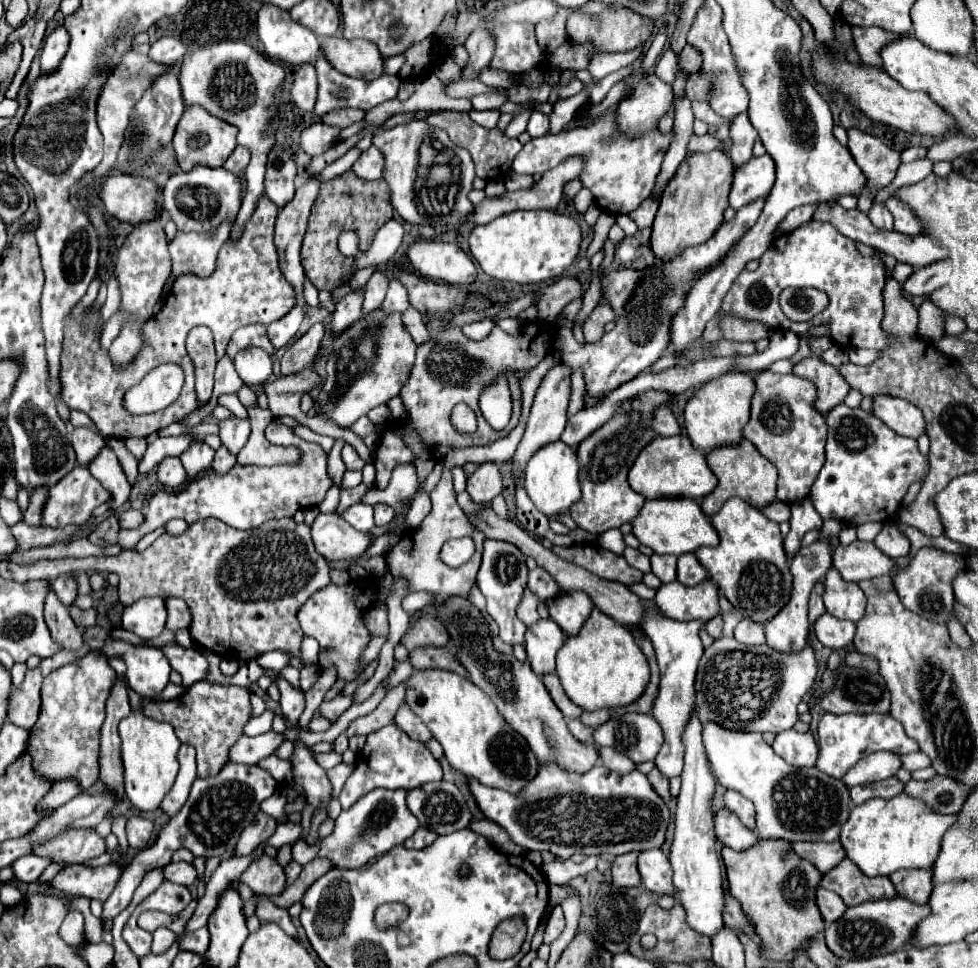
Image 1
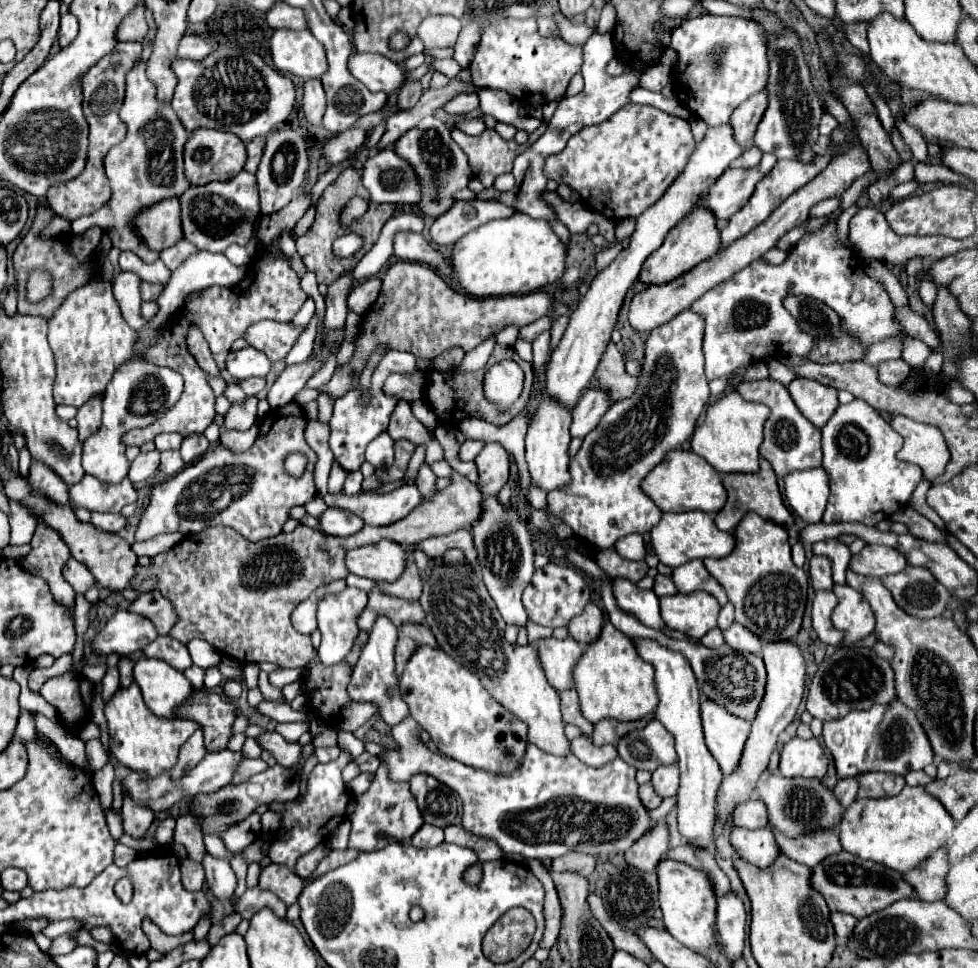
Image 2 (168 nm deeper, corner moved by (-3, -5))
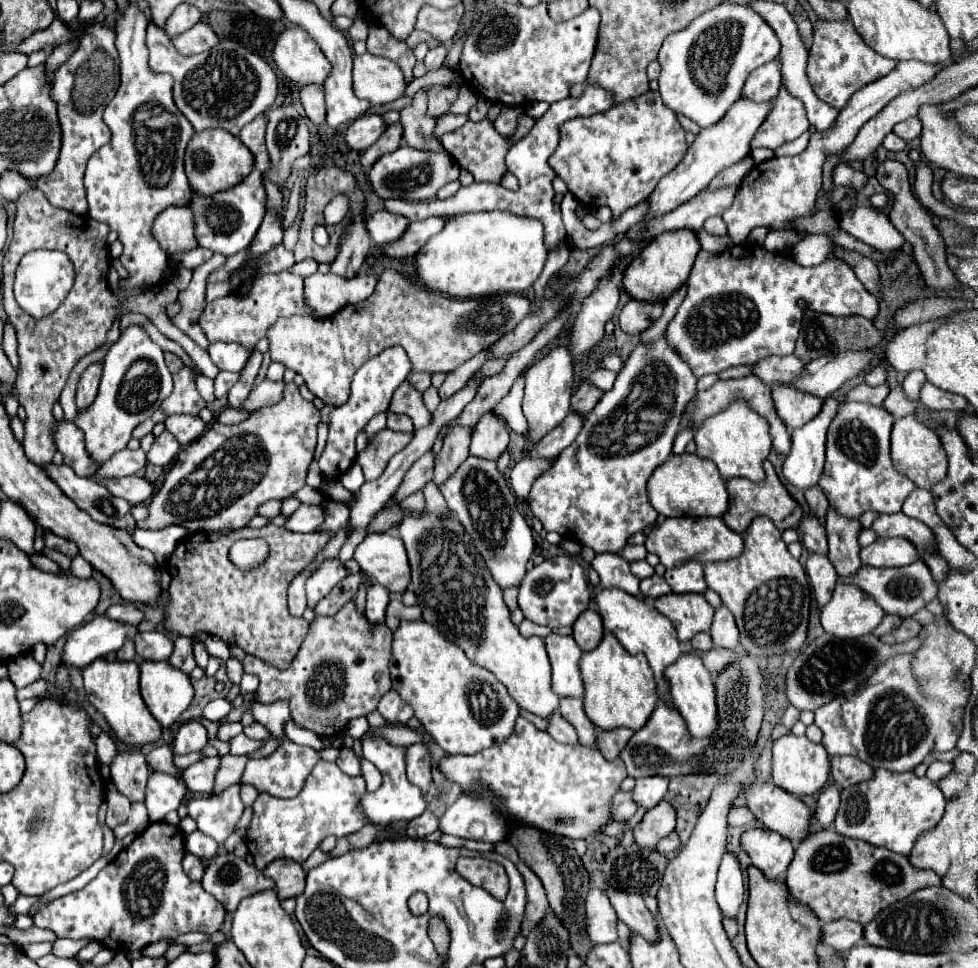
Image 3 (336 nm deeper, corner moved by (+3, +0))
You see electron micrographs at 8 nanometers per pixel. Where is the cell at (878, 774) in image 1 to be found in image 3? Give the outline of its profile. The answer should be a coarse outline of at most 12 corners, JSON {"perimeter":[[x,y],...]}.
{"perimeter":[[830,785],[820,793],[814,821],[820,827],[834,823],[840,791]]}

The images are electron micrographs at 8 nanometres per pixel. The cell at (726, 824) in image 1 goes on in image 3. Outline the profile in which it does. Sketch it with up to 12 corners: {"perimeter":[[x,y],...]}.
{"perimeter":[[770,829],[746,831],[742,847],[770,881],[782,879],[794,845]]}

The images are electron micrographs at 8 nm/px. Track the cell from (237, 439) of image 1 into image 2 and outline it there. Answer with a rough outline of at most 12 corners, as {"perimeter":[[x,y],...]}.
{"perimeter":[[258,398],[234,404],[224,430],[248,430],[256,422]]}

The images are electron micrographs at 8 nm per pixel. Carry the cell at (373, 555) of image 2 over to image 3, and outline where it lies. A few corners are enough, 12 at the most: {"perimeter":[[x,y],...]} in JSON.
{"perimeter":[[370,533],[356,549],[360,569],[392,595],[410,585],[404,543]]}

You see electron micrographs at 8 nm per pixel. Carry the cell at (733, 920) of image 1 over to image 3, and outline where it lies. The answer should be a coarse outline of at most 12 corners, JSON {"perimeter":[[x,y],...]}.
{"perimeter":[[676,833],[658,841],[656,849],[664,855],[672,855],[680,847]]}

